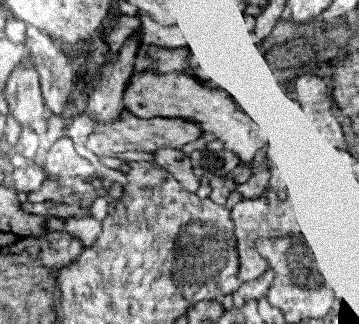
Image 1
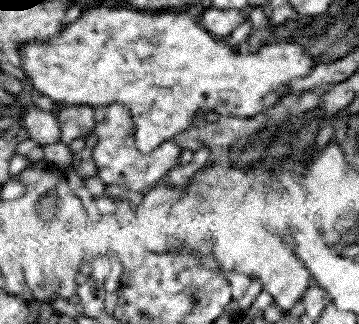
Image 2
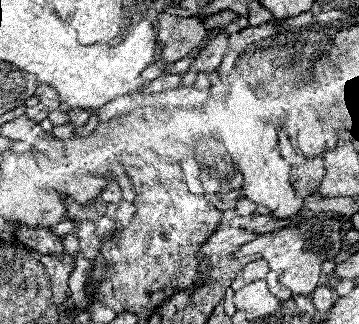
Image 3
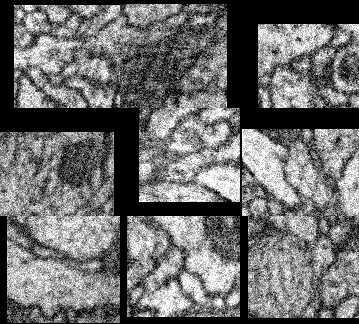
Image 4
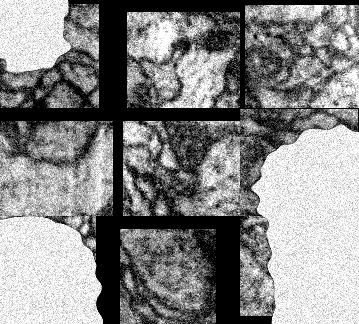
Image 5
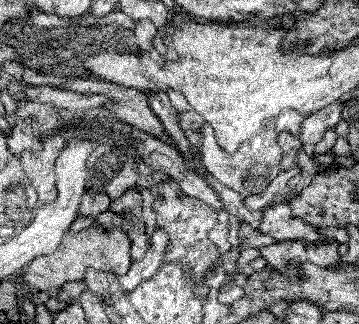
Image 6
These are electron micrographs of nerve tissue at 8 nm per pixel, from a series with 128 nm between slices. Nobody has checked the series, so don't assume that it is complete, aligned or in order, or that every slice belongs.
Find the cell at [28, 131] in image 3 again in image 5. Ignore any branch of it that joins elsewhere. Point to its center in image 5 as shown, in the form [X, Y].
[306, 66]

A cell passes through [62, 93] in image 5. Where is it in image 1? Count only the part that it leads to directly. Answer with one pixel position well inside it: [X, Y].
[240, 319]

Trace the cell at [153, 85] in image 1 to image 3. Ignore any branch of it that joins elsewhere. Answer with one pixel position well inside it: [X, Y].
[264, 177]

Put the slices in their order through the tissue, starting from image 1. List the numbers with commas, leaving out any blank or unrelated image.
1, 4, 3, 5, 6, 2

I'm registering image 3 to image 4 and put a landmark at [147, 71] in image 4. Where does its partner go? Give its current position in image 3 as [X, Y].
[286, 63]

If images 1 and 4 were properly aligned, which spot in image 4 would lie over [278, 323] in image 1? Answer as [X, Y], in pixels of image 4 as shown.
[203, 296]

